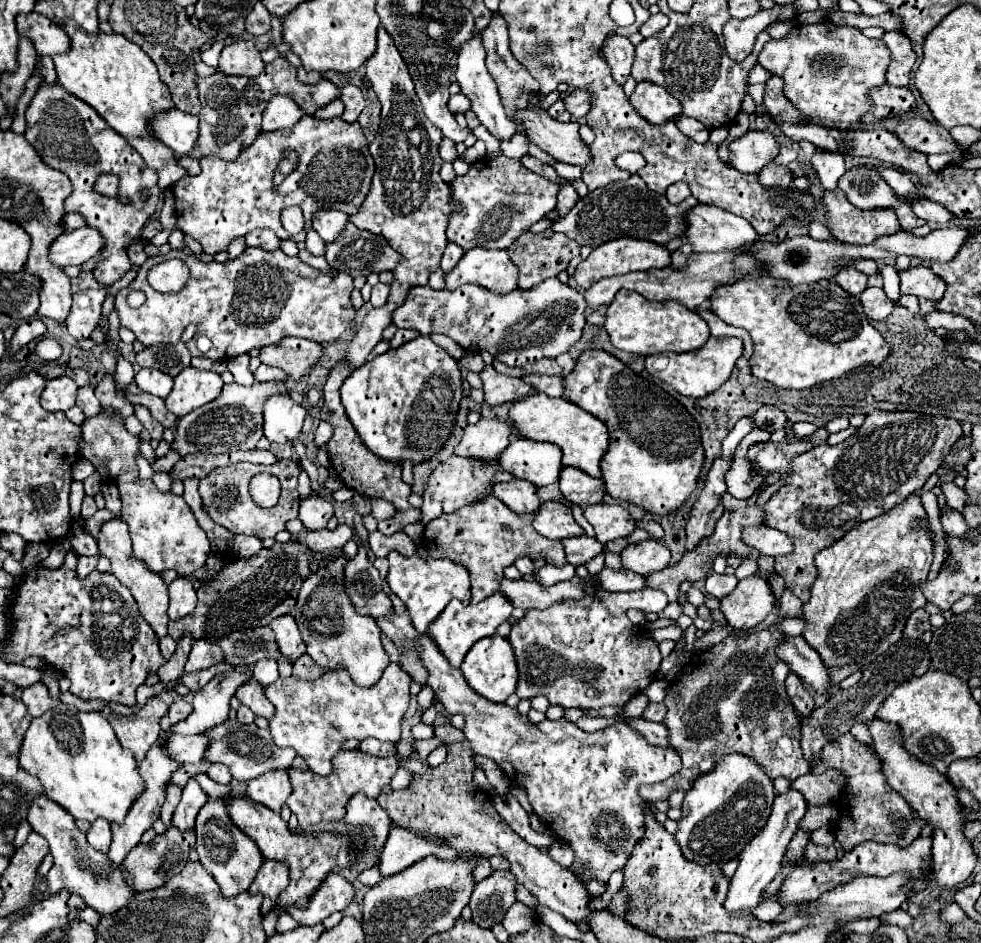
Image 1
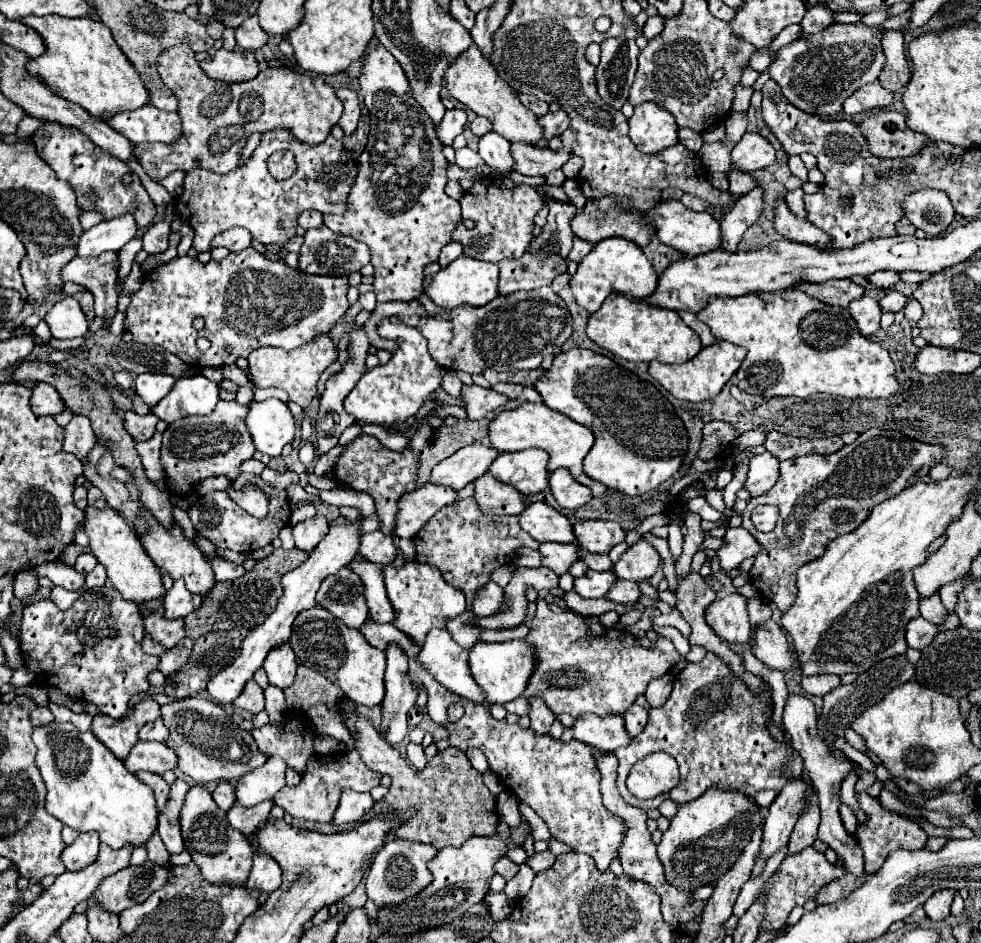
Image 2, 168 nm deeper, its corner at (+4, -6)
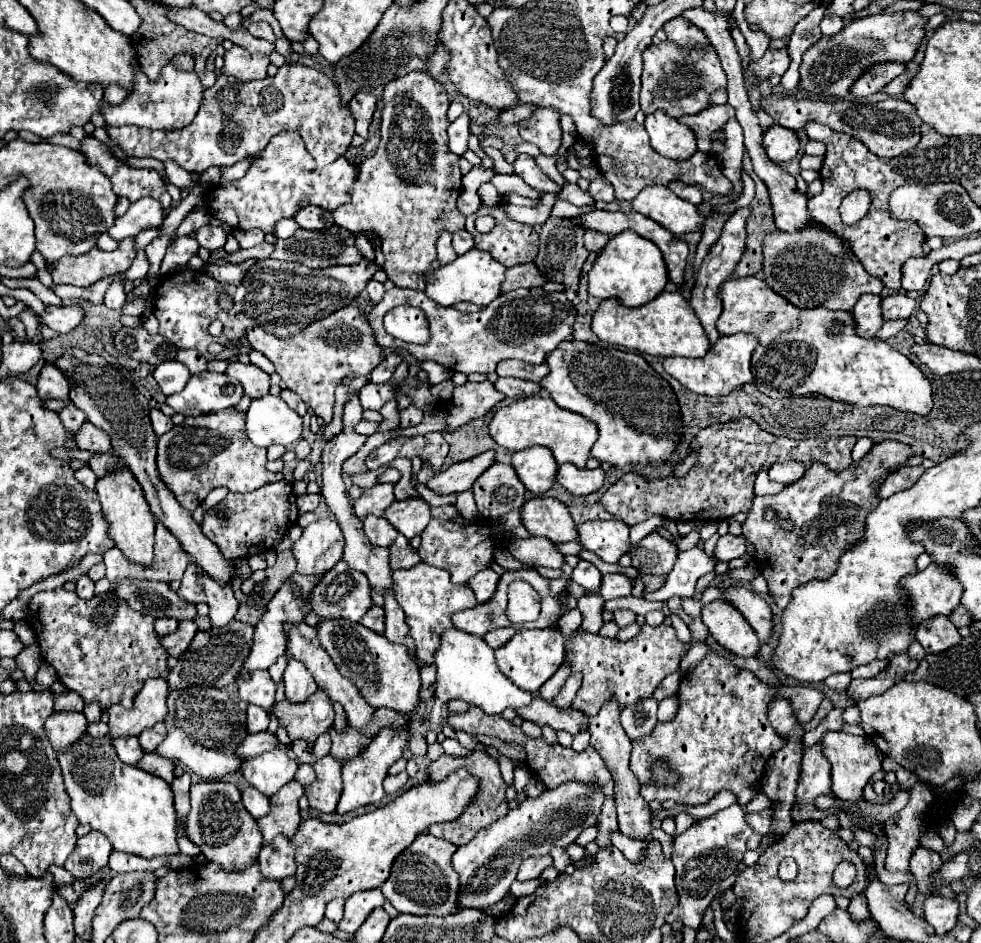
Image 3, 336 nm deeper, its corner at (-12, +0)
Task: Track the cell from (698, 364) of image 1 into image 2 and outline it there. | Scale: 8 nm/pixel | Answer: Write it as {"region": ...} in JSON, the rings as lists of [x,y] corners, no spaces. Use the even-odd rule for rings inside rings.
{"region":[[[720,340],[720,342],[714,342],[712,346],[702,348],[692,360],[688,360],[684,364],[660,364],[660,362],[652,362],[650,368],[648,368],[648,372],[674,398],[688,400],[688,402],[704,402],[704,400],[710,400],[710,398],[714,398],[714,396],[720,394],[720,390],[724,388],[724,384],[740,368],[744,356],[746,356],[746,350],[742,346],[736,346],[732,342]]]}

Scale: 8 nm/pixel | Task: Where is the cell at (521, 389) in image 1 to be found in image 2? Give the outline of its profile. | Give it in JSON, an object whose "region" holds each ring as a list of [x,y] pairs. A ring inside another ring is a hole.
{"region":[[[476,384],[462,386],[460,396],[464,400],[468,420],[480,420],[488,412],[492,412],[508,402],[508,398],[504,398],[502,394],[496,394],[492,388],[480,388]]]}

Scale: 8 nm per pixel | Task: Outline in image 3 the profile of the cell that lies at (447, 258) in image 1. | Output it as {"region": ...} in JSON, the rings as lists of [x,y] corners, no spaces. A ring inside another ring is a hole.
{"region":[[[466,230],[456,232],[456,234],[454,234],[454,238],[452,238],[452,246],[454,246],[454,250],[456,250],[456,254],[458,254],[458,256],[466,254],[470,248],[474,248],[472,234],[470,234],[470,232],[466,232]]]}

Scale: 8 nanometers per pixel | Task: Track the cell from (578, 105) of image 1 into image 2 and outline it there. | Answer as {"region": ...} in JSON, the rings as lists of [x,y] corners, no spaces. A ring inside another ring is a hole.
{"region":[[[558,110],[558,112],[554,112],[554,114],[548,112],[548,114],[544,114],[544,116],[538,118],[538,124],[542,126],[544,136],[542,136],[542,140],[534,142],[532,146],[536,146],[536,148],[546,148],[548,142],[550,142],[554,136],[560,136],[560,134],[568,128],[568,116],[564,116],[562,110]]]}

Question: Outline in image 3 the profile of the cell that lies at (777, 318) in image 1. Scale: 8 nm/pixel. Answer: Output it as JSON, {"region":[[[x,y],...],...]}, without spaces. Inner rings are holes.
{"region":[[[758,276],[732,278],[720,288],[718,294],[724,304],[722,314],[716,322],[718,332],[720,334],[748,332],[758,338],[758,348],[754,350],[752,358],[752,372],[754,372],[754,384],[766,396],[784,398],[784,396],[822,394],[856,406],[886,404],[920,416],[926,416],[932,410],[932,388],[928,378],[918,370],[918,366],[914,366],[904,354],[894,350],[884,340],[860,338],[856,334],[852,312],[828,310],[828,308],[796,308],[792,302],[772,292],[772,288],[768,288],[764,280]]]}

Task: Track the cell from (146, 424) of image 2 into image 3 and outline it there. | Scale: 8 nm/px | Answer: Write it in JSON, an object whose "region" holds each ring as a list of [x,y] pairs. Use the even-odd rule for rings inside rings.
{"region":[[[156,408],[150,410],[150,420],[152,420],[152,428],[154,428],[156,436],[162,436],[164,432],[168,432],[174,426],[172,420],[166,414],[162,414],[160,410],[156,410]]]}

